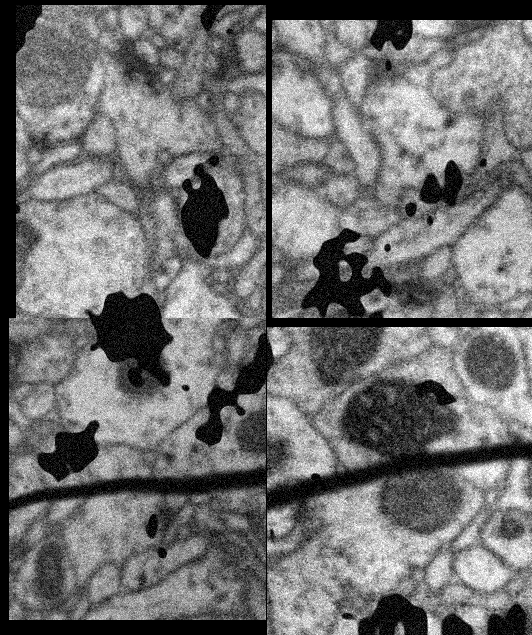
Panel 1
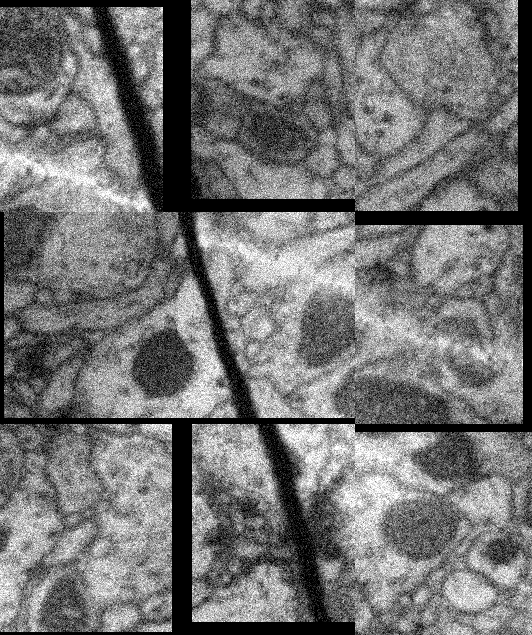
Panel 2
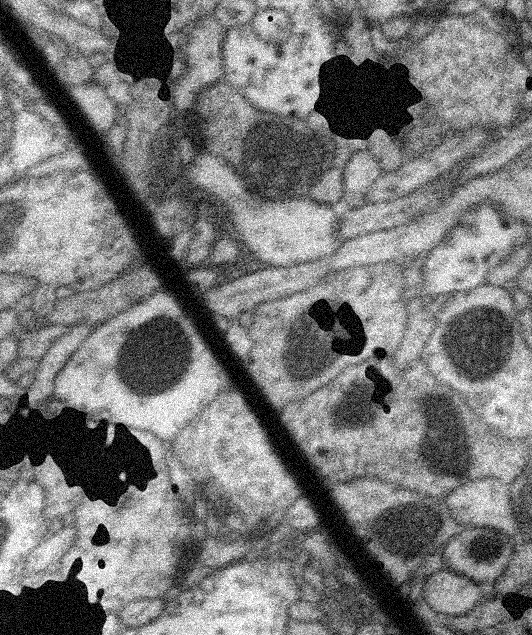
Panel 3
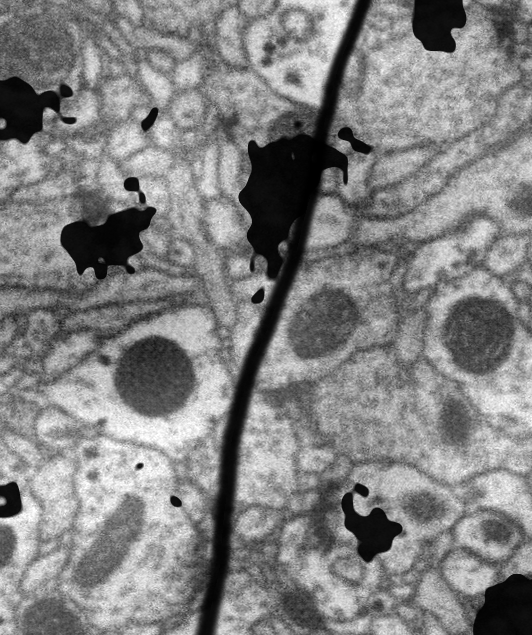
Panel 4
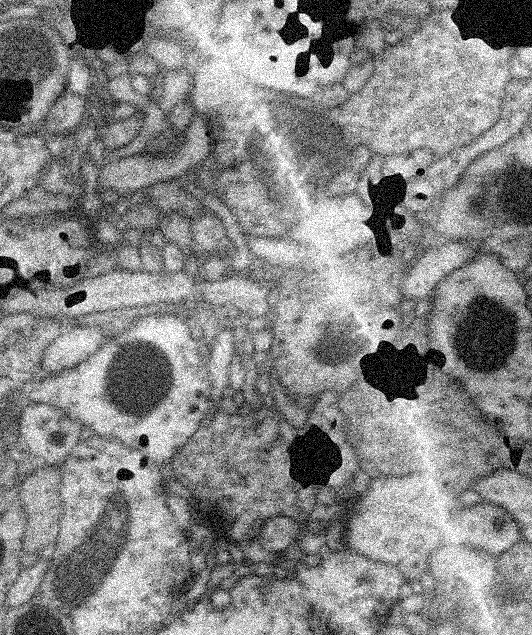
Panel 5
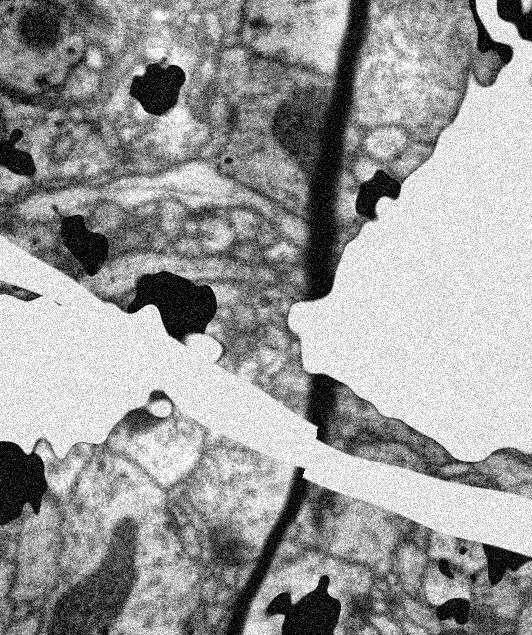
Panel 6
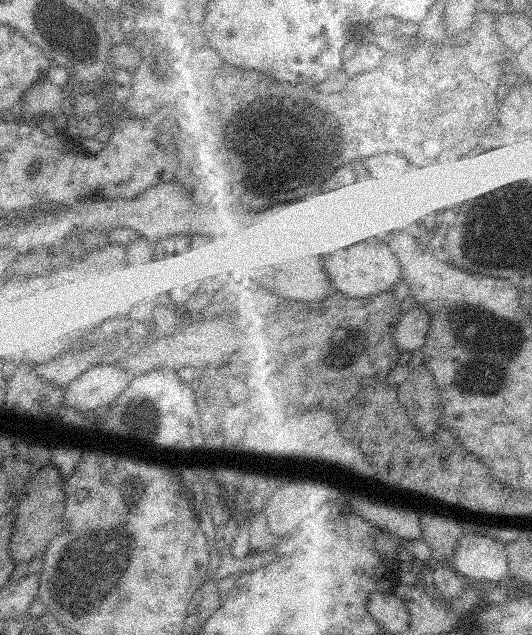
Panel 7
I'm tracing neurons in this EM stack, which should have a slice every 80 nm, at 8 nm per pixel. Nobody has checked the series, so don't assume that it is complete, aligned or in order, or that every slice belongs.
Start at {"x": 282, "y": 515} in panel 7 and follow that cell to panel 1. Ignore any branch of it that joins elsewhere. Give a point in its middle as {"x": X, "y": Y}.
{"x": 279, "y": 519}

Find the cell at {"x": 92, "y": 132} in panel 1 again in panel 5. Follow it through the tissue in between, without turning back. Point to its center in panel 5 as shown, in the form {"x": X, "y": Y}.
{"x": 71, "y": 109}

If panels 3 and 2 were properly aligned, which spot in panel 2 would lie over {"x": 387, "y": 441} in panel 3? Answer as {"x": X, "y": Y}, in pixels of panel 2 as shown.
{"x": 400, "y": 443}

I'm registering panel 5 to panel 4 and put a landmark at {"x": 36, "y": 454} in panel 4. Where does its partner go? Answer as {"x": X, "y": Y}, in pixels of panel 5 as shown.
{"x": 26, "y": 459}

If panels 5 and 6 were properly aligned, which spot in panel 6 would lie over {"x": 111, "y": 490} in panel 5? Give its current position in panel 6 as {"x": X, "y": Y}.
{"x": 115, "y": 520}

